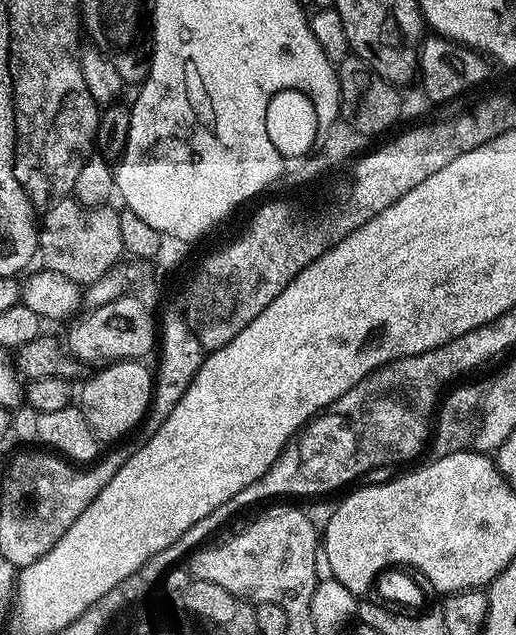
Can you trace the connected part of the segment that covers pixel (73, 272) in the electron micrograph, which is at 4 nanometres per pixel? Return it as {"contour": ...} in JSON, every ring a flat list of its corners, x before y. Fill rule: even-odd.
{"contour":[[68,198,58,200,42,213,37,228,37,256,42,267,57,271,80,286,90,286,112,271,125,253,121,244,119,212,111,206,86,208]]}

